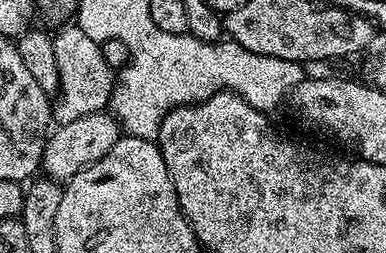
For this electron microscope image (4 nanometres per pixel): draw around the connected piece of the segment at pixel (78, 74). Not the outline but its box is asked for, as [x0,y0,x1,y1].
[51,24,116,125]

